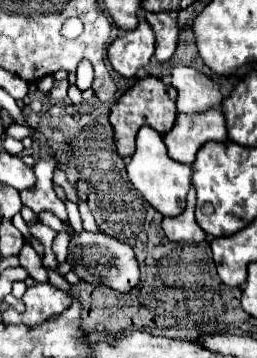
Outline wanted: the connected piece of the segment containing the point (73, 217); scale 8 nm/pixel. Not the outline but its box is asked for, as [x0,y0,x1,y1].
[63,199,83,232]

